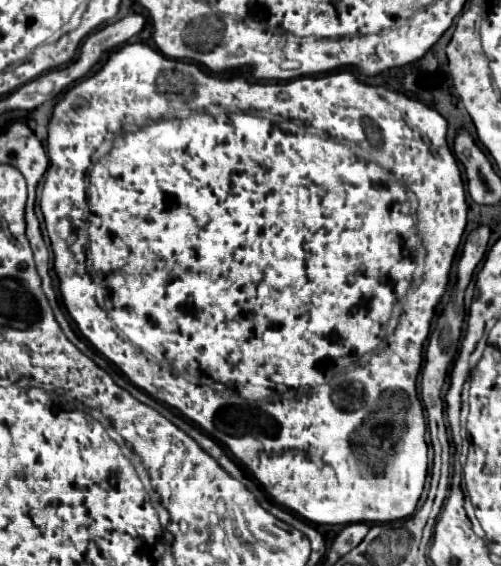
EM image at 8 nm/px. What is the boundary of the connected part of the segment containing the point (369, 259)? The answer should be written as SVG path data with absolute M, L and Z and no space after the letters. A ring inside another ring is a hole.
M137 42L137 44L125 44L125 46L123 46L123 48L119 48L119 50L117 50L117 52L113 52L113 54L111 54L111 56L109 56L109 60L107 60L107 64L105 64L105 66L103 66L103 68L101 68L101 70L99 70L99 72L95 72L95 74L93 74L93 76L89 76L89 78L85 78L85 80L81 80L81 82L79 82L79 84L75 84L75 85L74 85L74 86L73 86L73 87L72 87L72 88L71 88L71 89L68 89L68 90L67 90L67 94L64 94L64 95L63 95L63 98L61 98L61 100L59 100L59 104L57 104L57 106L55 106L55 108L53 108L53 116L51 116L51 120L49 120L49 132L47 132L47 154L49 154L49 160L51 160L51 162L53 162L53 166L51 166L51 168L49 168L49 172L47 172L47 176L45 176L45 186L43 186L43 192L41 192L41 196L40 196L40 199L39 199L39 205L40 205L40 208L41 208L41 212L42 212L42 213L43 213L43 216L44 216L44 218L43 218L43 220L44 220L44 221L45 221L45 230L47 230L47 236L49 236L49 240L51 240L51 248L53 248L53 256L55 256L55 258L53 258L53 266L55 266L55 272L57 272L57 278L59 278L59 290L61 290L61 296L63 296L63 304L65 304L65 308L67 308L67 312L69 312L69 316L71 316L71 318L73 318L73 322L75 322L75 324L77 324L77 328L79 328L79 332L81 332L81 334L83 334L83 336L85 336L85 338L87 338L87 340L89 340L89 342L91 342L91 344L93 344L93 346L95 346L95 348L97 348L97 350L99 350L99 352L101 352L101 354L105 354L105 356L107 356L107 358L109 358L109 360L111 360L111 362L115 362L115 364L117 364L117 366L119 366L119 368L121 368L121 370L123 370L123 372L125 372L125 376L127 376L127 378L129 378L129 380L131 380L131 382L133 382L133 384L135 384L135 386L137 386L137 388L139 388L139 390L143 390L143 392L147 392L147 394L149 394L149 396L153 396L153 398L155 398L155 400L159 400L159 402L162 402L162 403L164 403L164 404L165 404L165 405L167 405L167 406L168 406L168 407L171 407L171 408L173 408L173 409L175 409L175 410L179 410L179 412L181 412L181 414L183 414L183 416L185 416L185 418L187 418L187 420L191 420L191 422L193 422L193 424L197 424L197 426L199 426L199 428L203 428L203 430L207 430L207 434L209 434L209 436L211 436L211 438L213 438L213 440L217 440L217 442L219 442L219 444L223 444L223 446L225 446L225 448L227 448L227 450L229 450L229 452L231 452L231 454L233 454L233 456L235 456L235 458L237 458L237 460L239 460L239 462L241 462L241 464L243 464L243 466L245 466L245 468L247 468L247 470L249 470L249 472L251 472L251 474L253 474L253 476L255 476L255 478L257 478L257 482L259 482L259 484L261 484L261 486L263 486L263 490L265 490L265 492L267 492L267 494L269 494L269 498L271 498L271 500L273 500L273 502L275 502L275 504L277 504L277 506L281 506L281 508L287 508L287 510L293 510L293 512L295 512L295 514L297 514L297 516L301 516L301 518L303 518L303 520L307 520L307 522L315 522L315 524L349 524L349 522L351 522L351 524L355 524L355 522L365 522L365 524L371 524L371 522L391 522L391 520L399 520L399 518L407 518L407 516L411 516L411 514L413 514L413 512L415 512L415 508L417 508L417 502L419 502L419 498L421 498L421 494L423 494L423 486L425 486L425 478L427 478L427 444L425 444L425 430L427 430L427 426L425 426L425 414L423 414L423 406L421 406L421 402L419 402L419 398L417 398L417 386L415 386L415 384L417 384L417 376L419 376L419 370L421 370L421 360L423 360L423 356L421 356L421 354L423 354L423 342L425 342L425 340L427 340L427 334L429 334L429 324L431 324L431 318L433 318L433 314L435 314L435 306L437 306L437 304L439 304L439 300L441 300L441 296L443 296L443 294L445 294L445 288L447 288L447 276L449 276L449 270L451 270L451 262L453 262L453 256L455 256L455 252L457 252L457 248L459 248L459 242L461 242L461 236L463 236L463 232L465 232L465 224L467 224L467 202L465 202L465 188L463 188L463 180L461 180L461 172L459 172L459 166L457 166L457 160L455 160L455 156L453 156L453 154L451 154L451 150L449 150L449 146L447 146L447 140L445 140L445 134L447 134L447 122L445 122L445 118L443 118L443 116L441 116L441 114L439 114L439 112L435 112L435 110L433 110L433 108L429 108L429 106L425 106L425 104L421 104L421 102L417 102L417 100L411 100L411 98L407 98L407 96L403 96L403 94L397 94L397 92L391 92L391 90L387 90L387 88L383 88L383 86L365 86L365 84L361 84L361 82L359 82L359 80L357 80L357 78L355 78L355 74L351 74L351 72L337 72L337 74L327 74L327 76L319 76L319 78L297 78L297 80L295 80L295 82L283 82L283 84L281 84L281 82L277 82L277 84L265 84L265 82L261 82L261 84L259 84L259 82L253 82L253 80L245 80L245 78L237 78L237 80L229 80L229 78L221 78L221 76L211 76L211 74L207 74L207 72L203 72L203 70L201 70L201 68L199 68L199 66L197 66L197 64L189 64L189 62L177 62L177 60L169 60L169 58L165 58L165 56L163 56L163 54L159 54L159 52L157 52L157 50L155 50L155 48L151 48L151 46L149 46L149 45L148 45L148 44L139 44L139 42ZM213 106L219 106L219 108L221 108L221 112L217 112L217 110L213 110ZM291 120L299 120L299 122L303 122L303 124L309 124L309 126L311 126L311 128L315 128L315 130L321 130L321 132L325 132L325 134L329 134L329 136L333 136L333 138L337 138L337 140L331 140L331 138L329 138L329 136L323 136L323 134L317 134L317 132L315 132L315 130L311 130L311 128L307 128L307 126L297 126L297 124L295 124L295 122L291 122ZM125 340L127 340L127 342L131 342L131 344L133 344L133 346L137 346L137 348L141 348L141 350L143 350L143 352L145 352L145 354L149 354L149 356L153 356L153 358L159 358L159 360L163 360L163 366L161 366L161 362L159 362L159 364L157 364L157 360L149 360L149 356L145 356L145 354L137 354L137 352L133 352L133 348L129 348L129 344L125 344ZM349 364L355 364L355 382L351 382L351 380L343 380L343 378L341 378L341 376L339 376L339 374L337 374L337 372L339 372L339 370L343 370L343 368L347 368L347 366L349 366Z

